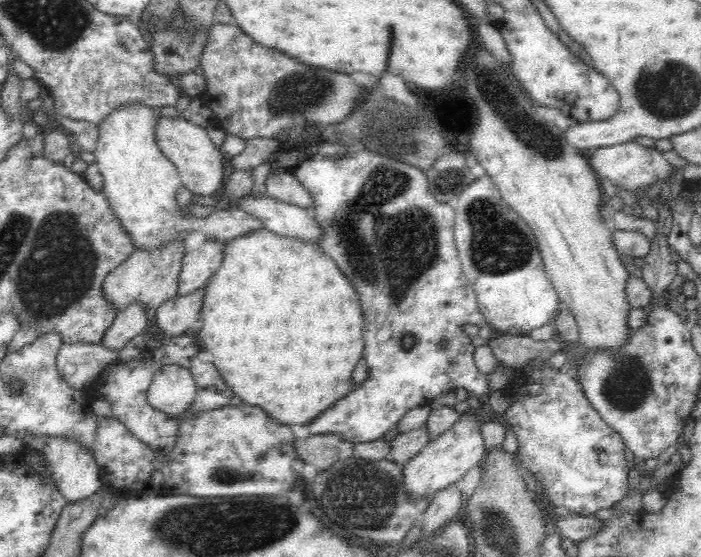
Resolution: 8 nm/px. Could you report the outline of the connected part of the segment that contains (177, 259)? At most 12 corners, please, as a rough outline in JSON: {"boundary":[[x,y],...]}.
{"boundary":[[184,239],[135,249],[104,279],[118,314],[176,296]]}

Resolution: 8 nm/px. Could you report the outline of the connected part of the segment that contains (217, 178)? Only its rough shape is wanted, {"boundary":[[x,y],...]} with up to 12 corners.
{"boundary":[[162,116],[159,150],[183,186],[211,197],[226,162],[205,125]]}

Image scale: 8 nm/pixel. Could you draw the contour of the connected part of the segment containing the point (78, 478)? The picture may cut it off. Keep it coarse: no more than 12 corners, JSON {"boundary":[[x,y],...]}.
{"boundary":[[32,437],[67,504],[103,485],[95,455],[75,438]]}

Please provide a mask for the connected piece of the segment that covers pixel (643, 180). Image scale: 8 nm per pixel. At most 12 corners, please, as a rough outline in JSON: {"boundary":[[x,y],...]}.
{"boundary":[[635,141],[594,150],[598,176],[634,195],[672,165]]}

